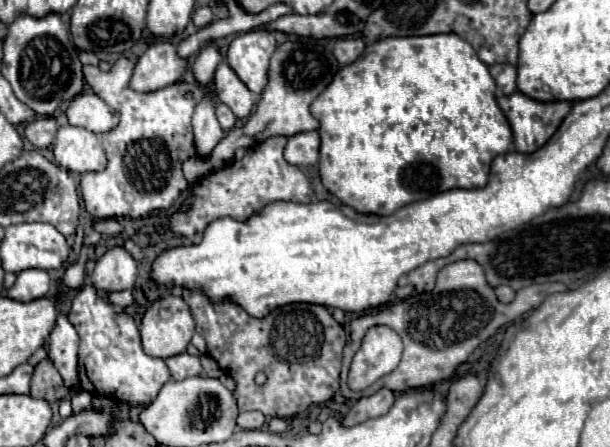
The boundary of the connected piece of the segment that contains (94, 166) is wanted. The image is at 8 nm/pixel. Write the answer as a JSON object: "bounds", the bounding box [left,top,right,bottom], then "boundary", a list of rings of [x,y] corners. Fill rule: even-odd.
{"bounds":[54,126,106,172],"boundary":[[[60,126],[54,140],[54,156],[56,162],[70,172],[100,172],[106,168],[106,154],[100,148],[98,136],[86,128],[78,126]]]}

